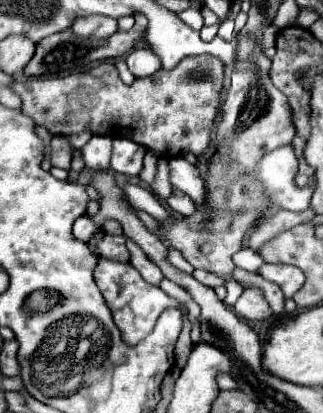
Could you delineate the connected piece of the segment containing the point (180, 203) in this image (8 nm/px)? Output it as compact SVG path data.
M173 189L171 197L167 199L167 205L173 211L177 211L179 215L183 215L183 217L191 217L191 213L193 213L193 209L189 209L189 197L187 197L187 193L181 193L179 189Z

